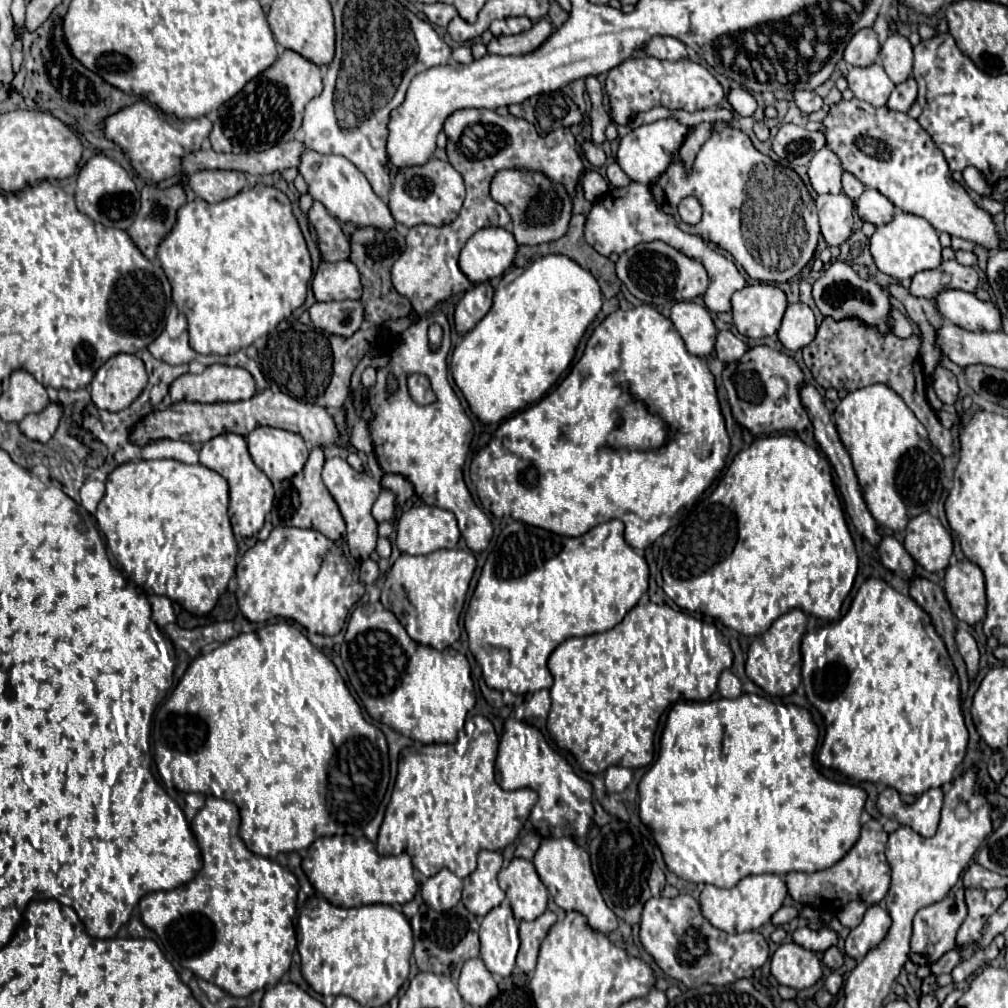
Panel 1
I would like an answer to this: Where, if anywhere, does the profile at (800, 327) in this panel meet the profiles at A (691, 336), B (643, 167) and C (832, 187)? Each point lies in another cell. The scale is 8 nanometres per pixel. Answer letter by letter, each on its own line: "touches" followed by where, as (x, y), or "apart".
A: apart
B: apart
C: apart

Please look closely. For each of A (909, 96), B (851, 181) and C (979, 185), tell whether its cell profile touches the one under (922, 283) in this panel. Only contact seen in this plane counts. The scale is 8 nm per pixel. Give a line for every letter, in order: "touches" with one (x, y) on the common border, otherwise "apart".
A: apart
B: apart
C: apart

